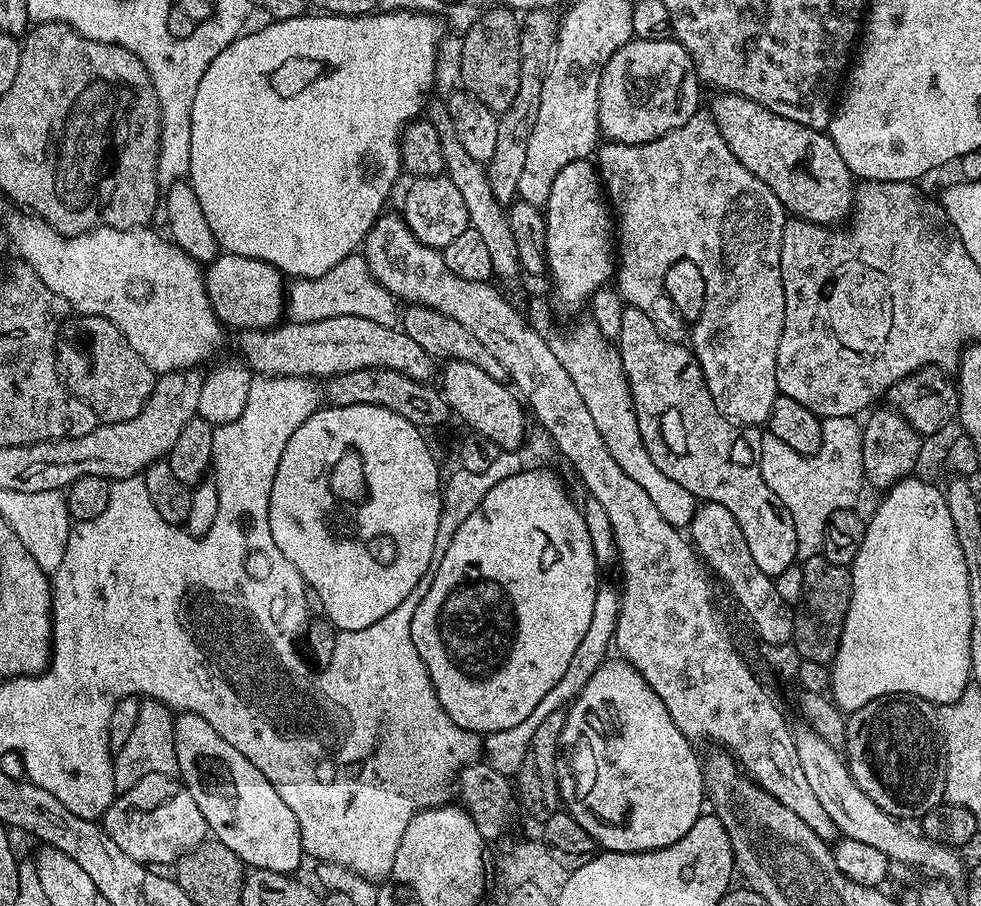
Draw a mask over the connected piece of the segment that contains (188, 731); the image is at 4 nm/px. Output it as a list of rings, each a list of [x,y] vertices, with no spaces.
[[[180,718],[175,726],[178,776],[190,790],[190,798],[198,802],[209,833],[228,846],[249,869],[295,873],[295,868],[306,860],[298,818],[282,802],[278,790],[270,786],[266,774],[246,754],[234,750],[210,722]]]

